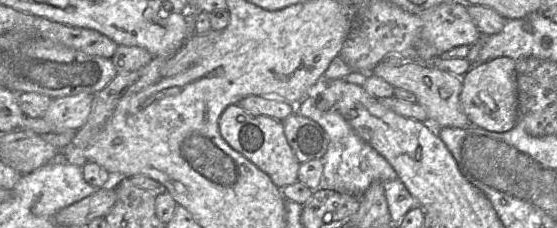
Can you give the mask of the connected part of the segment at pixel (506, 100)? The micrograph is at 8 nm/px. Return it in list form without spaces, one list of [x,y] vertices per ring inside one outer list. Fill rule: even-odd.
[[[509,57],[495,58],[474,64],[462,78],[460,105],[472,125],[492,132],[507,132],[519,120],[516,61]]]

